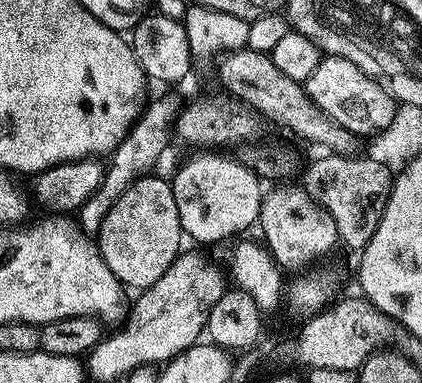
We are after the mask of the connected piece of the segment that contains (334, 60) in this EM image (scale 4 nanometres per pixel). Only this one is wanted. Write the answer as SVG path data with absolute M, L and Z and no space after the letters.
M326 55L319 58L316 69L312 69L312 77L306 79L304 86L308 97L319 110L356 136L373 137L392 124L395 100L376 81L344 57Z

